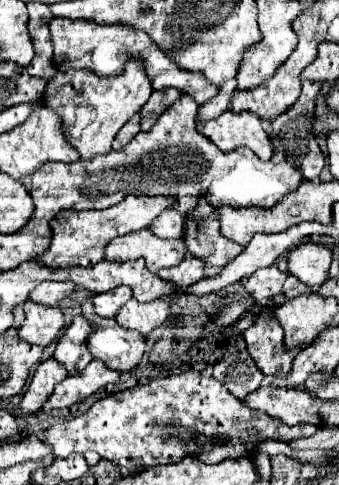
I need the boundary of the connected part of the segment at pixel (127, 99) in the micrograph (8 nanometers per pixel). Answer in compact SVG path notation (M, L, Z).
M128 59L124 71L116 77L98 77L92 71L56 73L44 93L44 105L60 115L64 135L74 137L74 149L82 159L94 159L112 151L112 141L120 127L136 115L152 93L152 83L144 71L142 59Z

